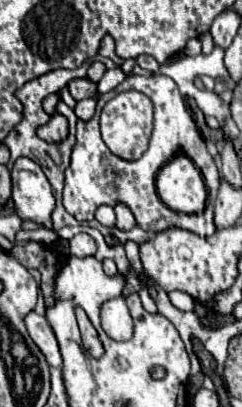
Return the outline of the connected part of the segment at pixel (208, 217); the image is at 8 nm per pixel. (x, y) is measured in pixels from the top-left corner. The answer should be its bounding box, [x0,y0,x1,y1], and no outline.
[64,75,218,235]

